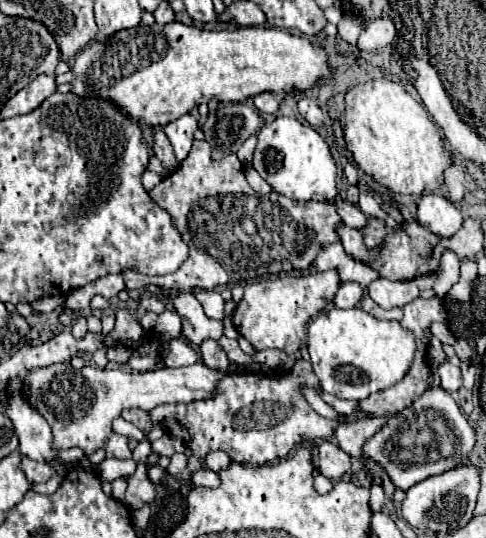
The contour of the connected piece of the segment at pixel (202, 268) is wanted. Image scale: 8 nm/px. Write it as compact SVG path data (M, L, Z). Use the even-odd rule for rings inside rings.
M193 141L193 149L179 169L161 179L149 193L153 203L171 215L175 229L189 247L187 261L175 273L159 277L159 285L193 293L195 289L213 289L279 271L305 271L321 245L337 241L335 227L341 217L335 207L315 201L295 203L283 195L277 197L277 193L275 201L261 203L259 193L245 181L243 165L237 155L231 153L215 161L211 159L211 151L207 141ZM309 229L315 237L309 241L309 247L305 247L305 233L309 233Z

